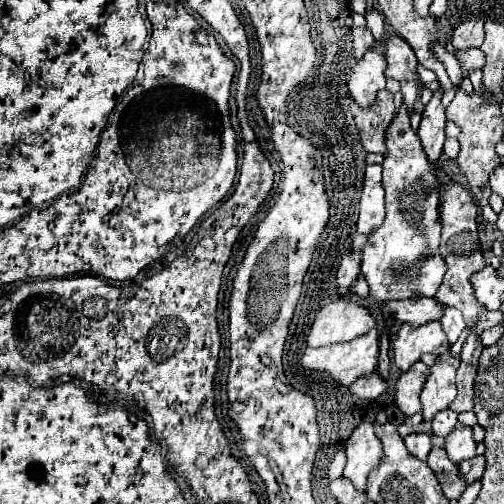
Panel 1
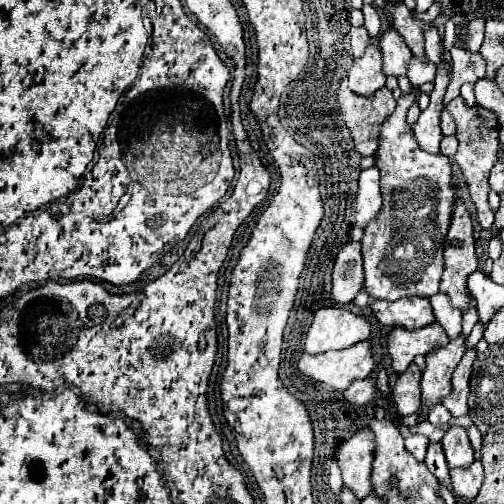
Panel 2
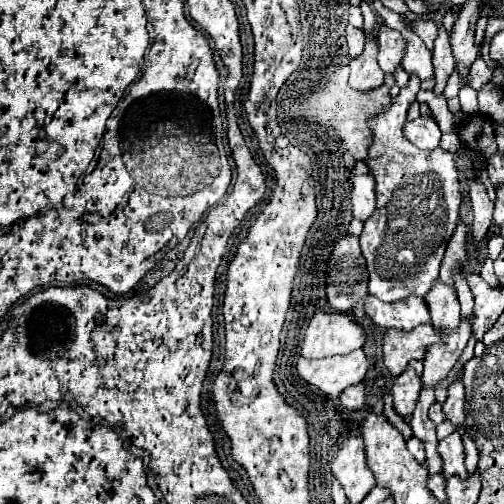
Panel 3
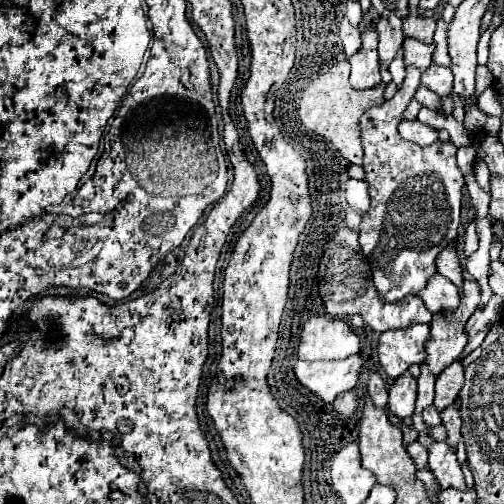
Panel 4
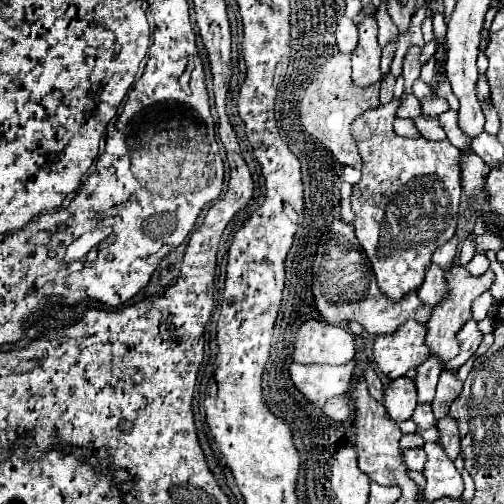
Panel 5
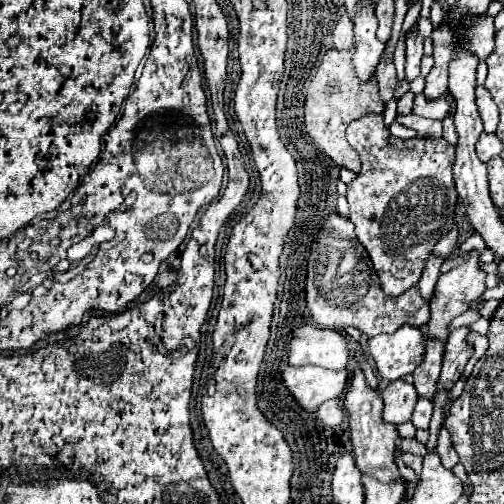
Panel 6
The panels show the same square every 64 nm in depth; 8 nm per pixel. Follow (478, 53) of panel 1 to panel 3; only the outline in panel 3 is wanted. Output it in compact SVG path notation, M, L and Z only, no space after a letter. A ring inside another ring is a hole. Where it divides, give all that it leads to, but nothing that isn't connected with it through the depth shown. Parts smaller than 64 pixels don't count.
M482 58L474 60L474 64L468 68L468 84L474 90L480 90L486 82L490 82L490 78L492 78L492 68L488 68ZM454 68L452 76L450 76L450 80L448 80L448 86L446 86L446 90L444 90L444 98L446 98L446 100L450 100L450 98L458 96L458 90L460 90L460 84L462 84L462 76L460 76L458 68Z

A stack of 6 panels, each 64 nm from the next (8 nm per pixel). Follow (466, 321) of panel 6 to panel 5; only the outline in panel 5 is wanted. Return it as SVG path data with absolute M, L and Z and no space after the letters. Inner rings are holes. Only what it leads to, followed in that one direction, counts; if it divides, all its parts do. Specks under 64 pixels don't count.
M490 290L485 291L479 296L472 305L472 319L481 321L487 315L489 307L492 305L494 299L490 293Z

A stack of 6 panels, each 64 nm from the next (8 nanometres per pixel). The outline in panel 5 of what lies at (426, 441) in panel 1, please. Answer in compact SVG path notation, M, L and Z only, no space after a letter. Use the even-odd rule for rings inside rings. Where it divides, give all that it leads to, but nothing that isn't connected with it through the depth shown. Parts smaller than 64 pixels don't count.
M408 448L404 450L404 458L410 470L424 470L424 460L426 460L424 448Z

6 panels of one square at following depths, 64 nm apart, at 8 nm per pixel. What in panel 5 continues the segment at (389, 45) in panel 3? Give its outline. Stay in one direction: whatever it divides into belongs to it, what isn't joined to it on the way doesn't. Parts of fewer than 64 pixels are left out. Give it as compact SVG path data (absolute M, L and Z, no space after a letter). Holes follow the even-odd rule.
M384 2L380 6L380 12L376 12L376 20L378 20L378 44L380 44L380 48L384 48L388 42L396 42L400 32L396 28L396 24L392 22L390 14L386 12Z

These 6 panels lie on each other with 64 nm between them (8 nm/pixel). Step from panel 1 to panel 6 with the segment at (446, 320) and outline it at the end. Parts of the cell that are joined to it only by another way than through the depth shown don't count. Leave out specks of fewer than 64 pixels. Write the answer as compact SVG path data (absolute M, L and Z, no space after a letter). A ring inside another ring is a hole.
M430 256L428 262L426 262L426 268L424 268L424 272L422 272L422 278L420 278L420 282L418 282L418 290L420 290L420 294L422 294L422 298L424 298L426 302L432 300L432 292L434 292L434 288L436 288L436 280L438 280L438 276L440 276L440 264L442 264L440 258Z

